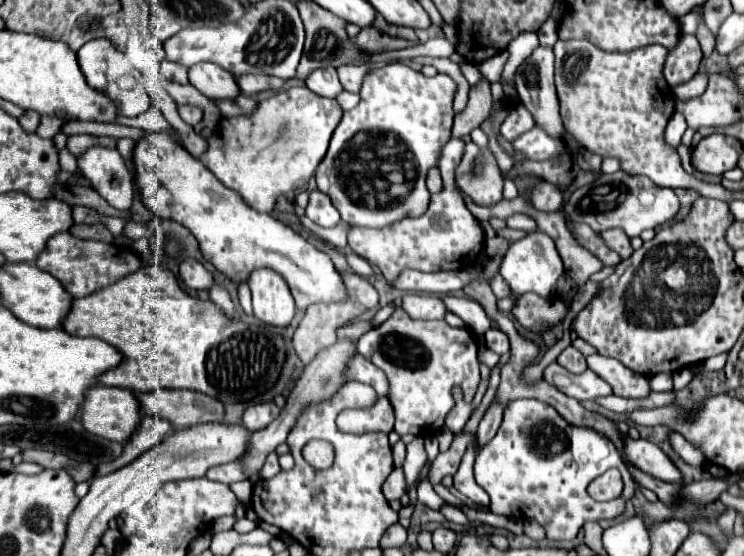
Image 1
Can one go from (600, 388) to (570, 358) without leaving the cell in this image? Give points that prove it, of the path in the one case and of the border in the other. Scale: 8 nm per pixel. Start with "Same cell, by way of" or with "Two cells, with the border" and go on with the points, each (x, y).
Two cells, with the border (557, 361), (560, 366), (563, 366), (572, 374), (582, 374), (587, 369)

